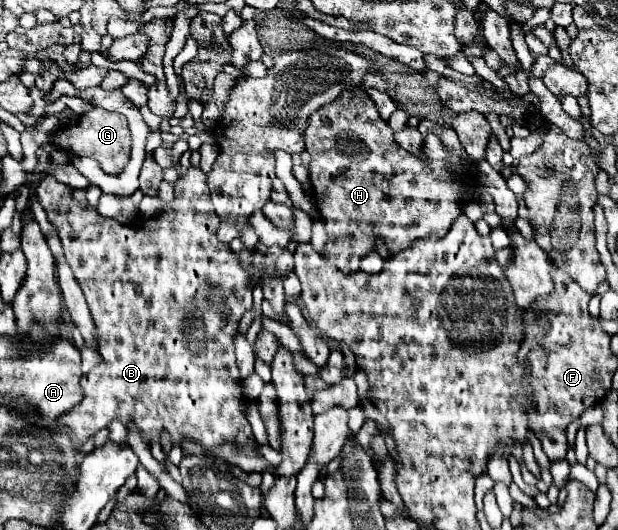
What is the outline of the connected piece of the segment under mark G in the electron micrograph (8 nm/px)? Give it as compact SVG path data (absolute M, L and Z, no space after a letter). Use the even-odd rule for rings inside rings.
M94 107L92 111L80 115L80 119L74 127L58 129L50 139L56 147L60 147L72 155L88 155L88 157L96 159L100 163L100 167L104 169L104 173L110 173L110 175L122 173L124 165L130 159L130 129L128 129L126 117L120 113L106 111L102 107Z

